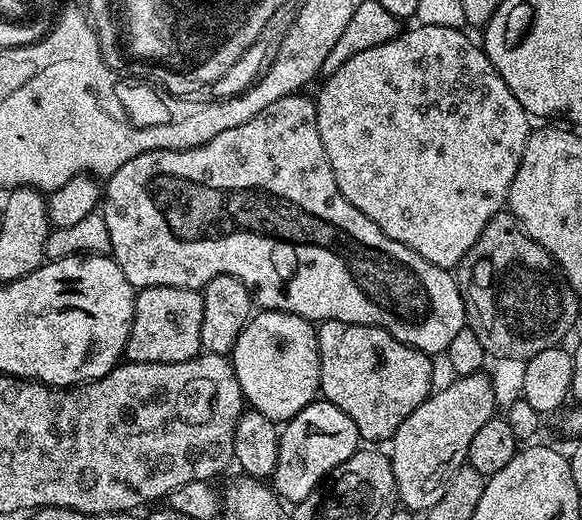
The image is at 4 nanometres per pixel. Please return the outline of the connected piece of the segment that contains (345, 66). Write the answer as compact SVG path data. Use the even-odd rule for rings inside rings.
M415 24L414 29L399 32L397 37L388 43L380 43L380 47L368 47L368 51L360 51L360 55L352 55L348 63L340 63L334 73L325 78L322 90L316 96L316 127L320 127L320 143L324 143L324 155L328 155L328 163L332 167L332 175L336 175L336 187L340 187L340 195L356 207L388 239L396 239L396 243L404 243L416 255L428 259L428 263L436 263L436 267L453 270L468 255L472 243L480 239L480 231L496 214L503 212L507 197L520 167L521 156L524 155L525 143L532 130L531 118L526 108L512 95L508 83L496 71L496 67L488 59L485 49L477 40L465 37L462 29L452 27L432 27Z

